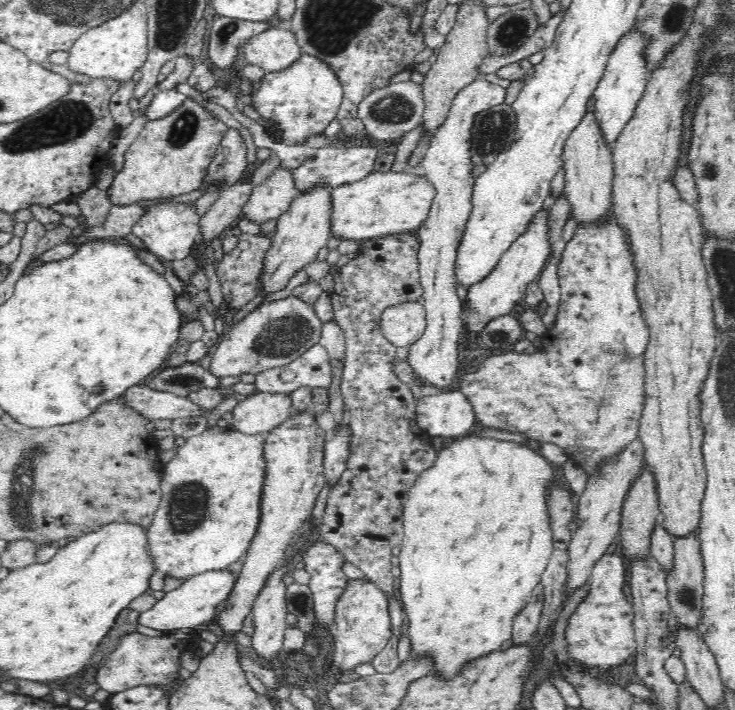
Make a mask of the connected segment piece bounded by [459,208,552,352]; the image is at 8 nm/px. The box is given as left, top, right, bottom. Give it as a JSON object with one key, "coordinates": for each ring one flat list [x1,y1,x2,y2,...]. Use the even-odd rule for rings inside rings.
{"coordinates":[[540,210,535,217,533,225,521,237,516,239,500,256,498,264,486,273,481,279,471,282,466,289,466,294,459,304,459,322,462,325,462,342,460,342,460,352,470,350,476,344,476,338,485,329,486,324,494,318,502,315,510,315,514,310,516,302,524,296,524,287,527,282,537,280,537,276,546,266,546,260,552,258,551,246,549,245,549,210]]}

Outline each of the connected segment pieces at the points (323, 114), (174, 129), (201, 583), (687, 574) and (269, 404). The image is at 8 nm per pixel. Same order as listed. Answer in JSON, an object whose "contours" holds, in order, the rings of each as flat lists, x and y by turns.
{"contours":[[[302,54,292,66,278,72,265,73,259,81,254,82,254,90,250,94,252,105,246,110,251,117,264,120,265,130,274,138,274,142,294,146,304,144,314,134,320,134,335,119,338,112,343,92,338,79,330,72,323,62,313,56]],[[190,97,168,116,146,122,138,138,124,152,124,164,116,174,113,174,112,184,106,190,110,205,129,206,142,200,169,200,171,197,192,193,214,156,215,148,226,129,228,127,222,121,214,118,202,104]],[[225,569,208,571,188,577,178,588,165,591,162,598,158,598,154,604,152,603,152,608,140,612,138,618,136,618,136,624,144,626,144,628,160,630,164,634,181,628,202,626,202,624,213,620,219,604,223,603,223,600,227,597,234,579,235,573,228,572]],[[690,531,685,535,674,535,672,538,671,567,665,570,667,599,678,622,697,628,700,618,701,598,703,593,703,558,699,536]],[[255,392,237,401,229,426,242,434,267,434,288,416,295,415,290,394]]]}

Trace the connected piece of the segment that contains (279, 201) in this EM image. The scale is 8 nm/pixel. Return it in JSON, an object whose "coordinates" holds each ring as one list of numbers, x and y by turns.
{"coordinates":[[282,167,274,170,264,183,252,187,252,194,246,199,240,215,254,224,263,225,272,218,279,218,298,196,290,173]]}

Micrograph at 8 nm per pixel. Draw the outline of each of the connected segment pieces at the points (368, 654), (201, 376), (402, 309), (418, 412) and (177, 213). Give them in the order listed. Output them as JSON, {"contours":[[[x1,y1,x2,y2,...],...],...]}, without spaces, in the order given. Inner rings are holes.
{"contours":[[[349,580,335,604,333,623,329,626,332,651,328,669,344,672,371,662,392,636,385,593,370,580]],[[186,362,177,367,166,365,150,378,146,378,145,386,155,391,187,397,188,391,197,391,202,387,214,389,218,382,219,379,209,374,198,362]],[[406,299,384,307,379,316,378,327,395,348,406,348,408,343,418,340,422,330,426,328,422,301]],[[441,391,415,400,415,424,430,437,449,439,466,436,477,429,470,403,459,391]],[[160,202,149,208,149,212,139,218,132,226,132,236,138,238,148,252,162,260,182,260,188,256,189,249,194,246,198,238,198,217,193,204,178,204]]]}

